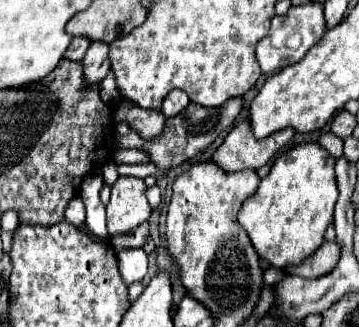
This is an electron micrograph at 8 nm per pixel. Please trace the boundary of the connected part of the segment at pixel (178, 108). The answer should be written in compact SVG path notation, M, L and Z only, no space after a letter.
M174 89L174 91L170 91L168 97L164 99L164 103L162 103L162 113L164 113L166 117L176 117L176 115L180 115L180 113L188 107L188 103L190 103L188 95L186 95L184 91L180 91L180 89Z

